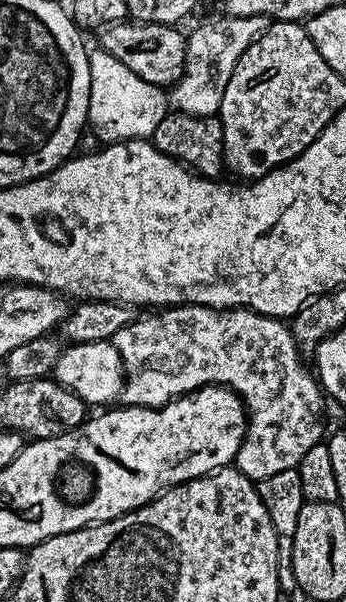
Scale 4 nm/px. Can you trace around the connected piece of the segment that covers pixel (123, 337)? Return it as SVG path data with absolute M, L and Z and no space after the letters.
M176 305L135 319L109 340L123 362L122 402L128 407L163 407L181 395L203 387L228 387L247 409L247 432L234 466L245 477L258 481L298 467L301 457L324 438L324 392L316 376L303 364L304 356L282 318L258 315L245 307L197 307Z

